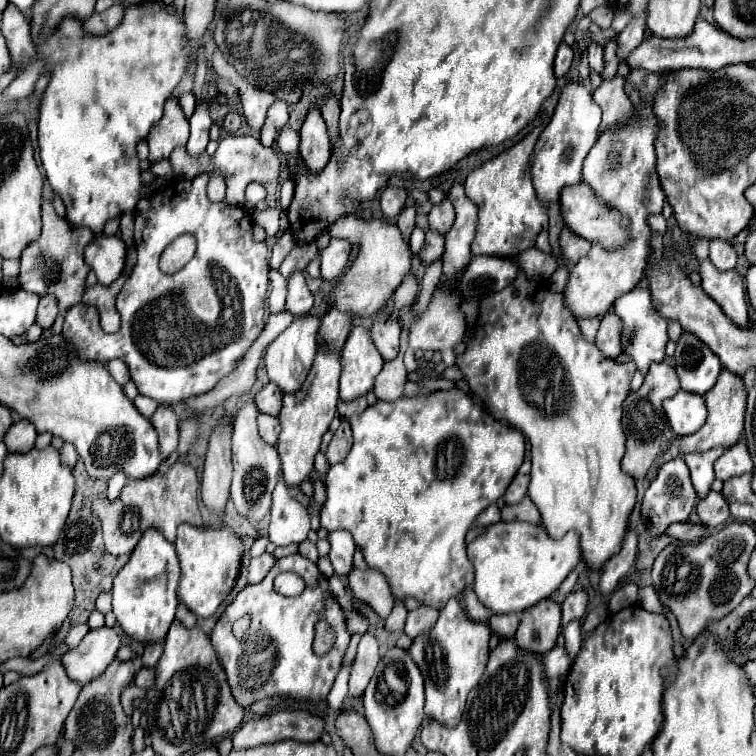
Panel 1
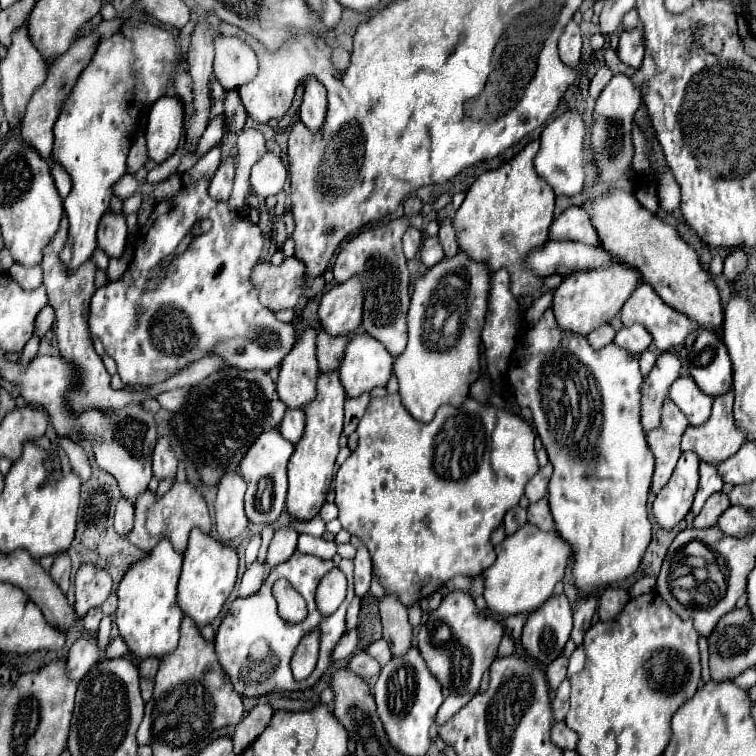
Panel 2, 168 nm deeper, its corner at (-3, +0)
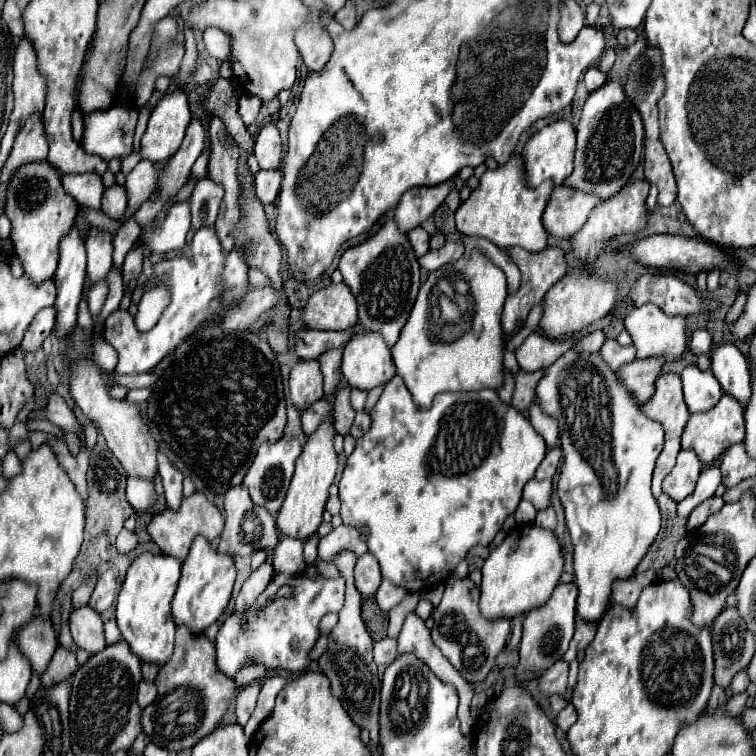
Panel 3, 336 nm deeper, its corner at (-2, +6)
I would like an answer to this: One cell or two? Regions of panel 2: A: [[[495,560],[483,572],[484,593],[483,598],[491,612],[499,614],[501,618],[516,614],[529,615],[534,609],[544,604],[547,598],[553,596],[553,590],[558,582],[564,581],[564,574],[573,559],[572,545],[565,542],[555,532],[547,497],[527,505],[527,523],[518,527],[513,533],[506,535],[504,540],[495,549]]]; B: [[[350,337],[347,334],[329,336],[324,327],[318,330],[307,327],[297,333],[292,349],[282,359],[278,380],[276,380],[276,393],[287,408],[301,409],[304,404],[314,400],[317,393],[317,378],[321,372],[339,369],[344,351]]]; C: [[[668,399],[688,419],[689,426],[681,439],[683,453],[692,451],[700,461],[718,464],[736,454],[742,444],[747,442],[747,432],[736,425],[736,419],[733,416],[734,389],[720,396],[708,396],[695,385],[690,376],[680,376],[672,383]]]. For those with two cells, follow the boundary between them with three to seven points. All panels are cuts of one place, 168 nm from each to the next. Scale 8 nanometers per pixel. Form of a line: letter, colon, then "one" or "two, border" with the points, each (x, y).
A: two, border (527, 523), (532, 523), (546, 530), (554, 529)
B: two, border (317, 330), (315, 358), (321, 371)
C: two, border (713, 397), (710, 413), (707, 418), (698, 425), (689, 426)

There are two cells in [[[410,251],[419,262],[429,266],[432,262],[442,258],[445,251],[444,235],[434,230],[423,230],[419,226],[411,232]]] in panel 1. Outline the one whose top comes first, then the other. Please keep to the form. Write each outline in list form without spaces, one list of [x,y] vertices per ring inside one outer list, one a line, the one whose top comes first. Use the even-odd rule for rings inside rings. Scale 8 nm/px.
[[[417,225],[415,226],[415,228],[413,228],[413,232],[411,232],[411,238],[409,238],[411,240],[410,251],[412,252],[414,258],[417,258],[419,252],[421,252],[423,244],[425,244],[425,234],[426,231],[421,229]]]
[[[428,228],[425,231],[425,244],[423,244],[417,260],[429,266],[432,262],[442,258],[445,251],[445,242],[444,235],[439,234],[439,232],[434,232],[434,230]]]

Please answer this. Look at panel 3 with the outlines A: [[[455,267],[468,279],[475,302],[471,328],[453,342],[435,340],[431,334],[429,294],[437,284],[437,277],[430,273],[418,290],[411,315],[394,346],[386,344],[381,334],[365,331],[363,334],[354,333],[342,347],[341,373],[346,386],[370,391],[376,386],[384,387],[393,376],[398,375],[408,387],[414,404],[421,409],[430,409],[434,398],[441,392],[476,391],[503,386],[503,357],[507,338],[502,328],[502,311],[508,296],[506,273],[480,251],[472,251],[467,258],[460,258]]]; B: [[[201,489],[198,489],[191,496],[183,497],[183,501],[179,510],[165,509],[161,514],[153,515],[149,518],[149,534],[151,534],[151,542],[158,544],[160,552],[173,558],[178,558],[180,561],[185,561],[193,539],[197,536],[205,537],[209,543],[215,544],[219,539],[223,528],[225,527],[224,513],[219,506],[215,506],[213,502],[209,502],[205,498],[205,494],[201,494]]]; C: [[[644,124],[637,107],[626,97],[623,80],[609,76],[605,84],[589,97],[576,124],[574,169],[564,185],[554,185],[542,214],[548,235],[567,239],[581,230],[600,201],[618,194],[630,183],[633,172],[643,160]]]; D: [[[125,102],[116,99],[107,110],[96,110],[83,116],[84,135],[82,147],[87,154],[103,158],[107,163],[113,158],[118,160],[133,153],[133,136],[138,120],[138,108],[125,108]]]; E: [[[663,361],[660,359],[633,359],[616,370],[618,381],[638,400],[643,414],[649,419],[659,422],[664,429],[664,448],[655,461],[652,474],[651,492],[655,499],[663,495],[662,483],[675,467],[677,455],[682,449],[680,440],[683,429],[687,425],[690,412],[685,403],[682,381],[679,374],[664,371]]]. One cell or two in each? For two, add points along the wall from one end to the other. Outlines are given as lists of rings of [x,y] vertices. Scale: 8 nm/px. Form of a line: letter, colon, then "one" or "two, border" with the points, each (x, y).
A: two, border (391, 347), (392, 362), (396, 374)
B: one
C: two, border (564, 185), (567, 184), (582, 192), (591, 193), (600, 200)
D: one
E: two, border (663, 370), (654, 382), (653, 393), (645, 403), (640, 405)

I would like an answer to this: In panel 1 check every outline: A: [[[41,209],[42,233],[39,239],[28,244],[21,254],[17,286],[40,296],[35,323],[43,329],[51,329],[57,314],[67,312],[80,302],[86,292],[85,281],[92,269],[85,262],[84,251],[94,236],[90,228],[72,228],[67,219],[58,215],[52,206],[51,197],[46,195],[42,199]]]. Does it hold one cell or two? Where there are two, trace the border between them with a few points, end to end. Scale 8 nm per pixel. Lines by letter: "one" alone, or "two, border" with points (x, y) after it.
A: two, border (40, 297), (46, 294), (52, 295), (56, 299), (59, 311)

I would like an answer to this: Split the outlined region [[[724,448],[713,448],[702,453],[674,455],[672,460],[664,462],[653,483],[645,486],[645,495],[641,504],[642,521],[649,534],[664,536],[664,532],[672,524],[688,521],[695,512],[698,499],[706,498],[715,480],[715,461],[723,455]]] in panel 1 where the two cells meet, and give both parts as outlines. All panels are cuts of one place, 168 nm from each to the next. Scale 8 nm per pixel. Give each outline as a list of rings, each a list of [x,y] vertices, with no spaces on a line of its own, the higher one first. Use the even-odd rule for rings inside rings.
[[[713,448],[702,453],[689,453],[682,455],[689,467],[693,487],[695,487],[698,499],[706,498],[711,490],[711,484],[715,480],[715,461],[723,455],[724,448]]]
[[[678,453],[672,460],[664,462],[653,483],[645,486],[645,495],[641,504],[642,521],[649,534],[664,536],[664,532],[672,524],[688,521],[695,512],[698,496],[693,487],[689,467]]]

